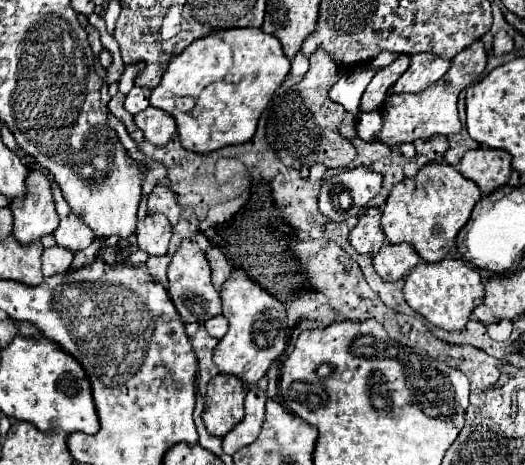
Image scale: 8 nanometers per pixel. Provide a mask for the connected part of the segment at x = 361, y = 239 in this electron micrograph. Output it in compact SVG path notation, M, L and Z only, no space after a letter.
M365 208L359 214L359 224L351 230L349 242L359 254L375 256L381 250L385 236L381 232L381 210L379 208Z

